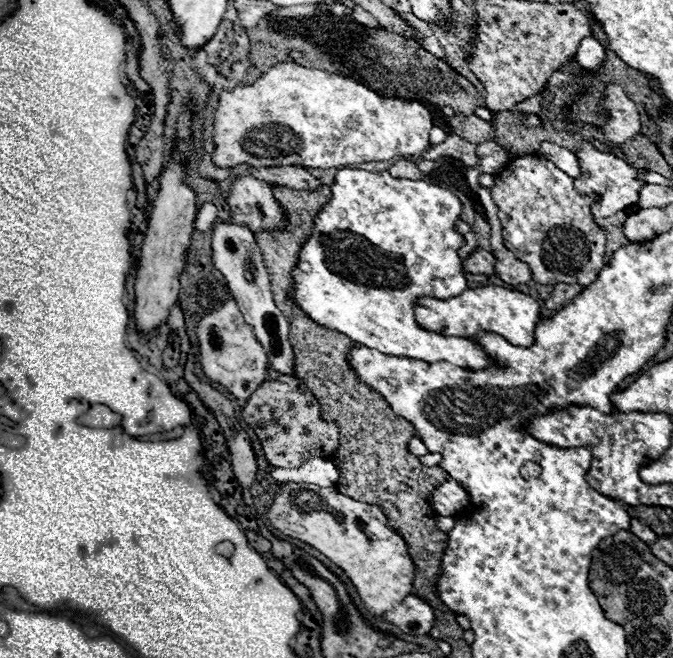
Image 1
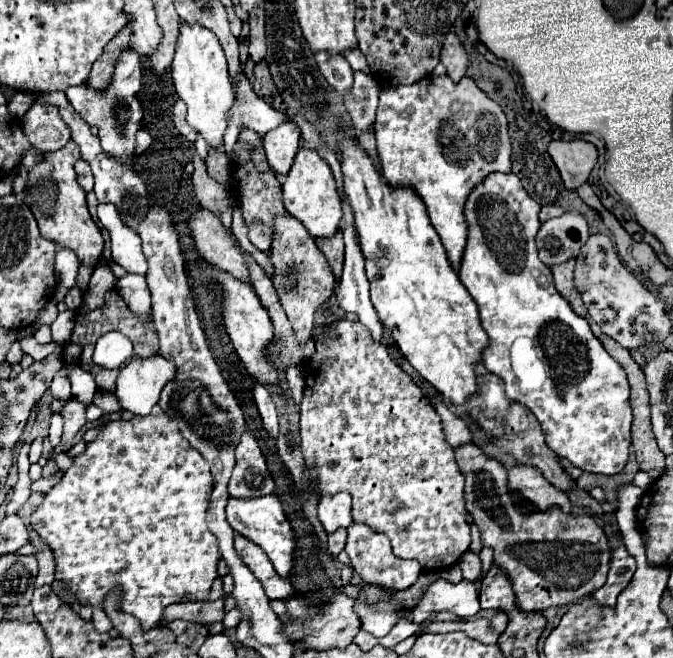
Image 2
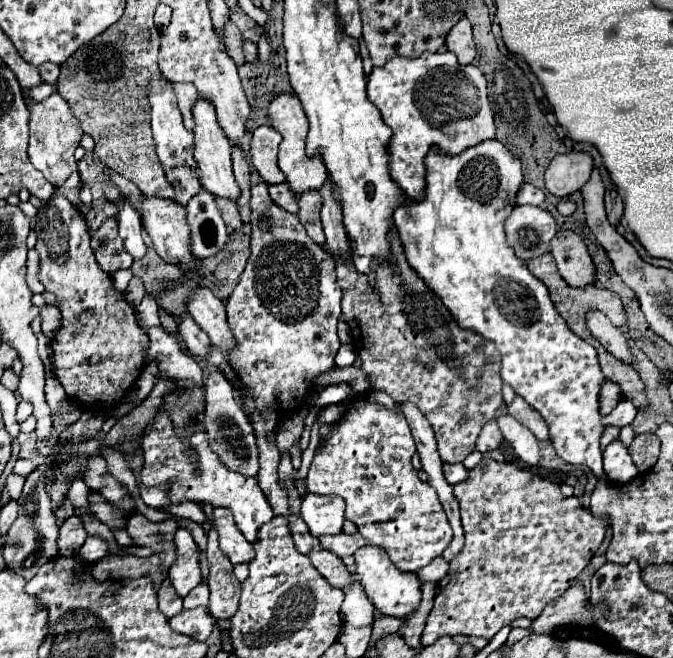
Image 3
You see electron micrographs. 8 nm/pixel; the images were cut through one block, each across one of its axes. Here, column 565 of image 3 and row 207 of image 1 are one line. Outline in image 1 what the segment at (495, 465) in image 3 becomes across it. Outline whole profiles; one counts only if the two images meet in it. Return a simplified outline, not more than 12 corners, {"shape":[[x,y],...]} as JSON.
{"shape":[[538,154],[490,188],[504,246],[538,284],[596,280],[596,194]]}

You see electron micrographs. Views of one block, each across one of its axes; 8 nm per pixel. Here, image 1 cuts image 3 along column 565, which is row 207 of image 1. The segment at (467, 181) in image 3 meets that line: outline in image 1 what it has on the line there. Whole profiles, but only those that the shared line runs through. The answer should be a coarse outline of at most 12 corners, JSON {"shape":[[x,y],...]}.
{"shape":[[336,172],[288,296],[388,356],[486,368],[422,330],[466,288],[460,200]]}

